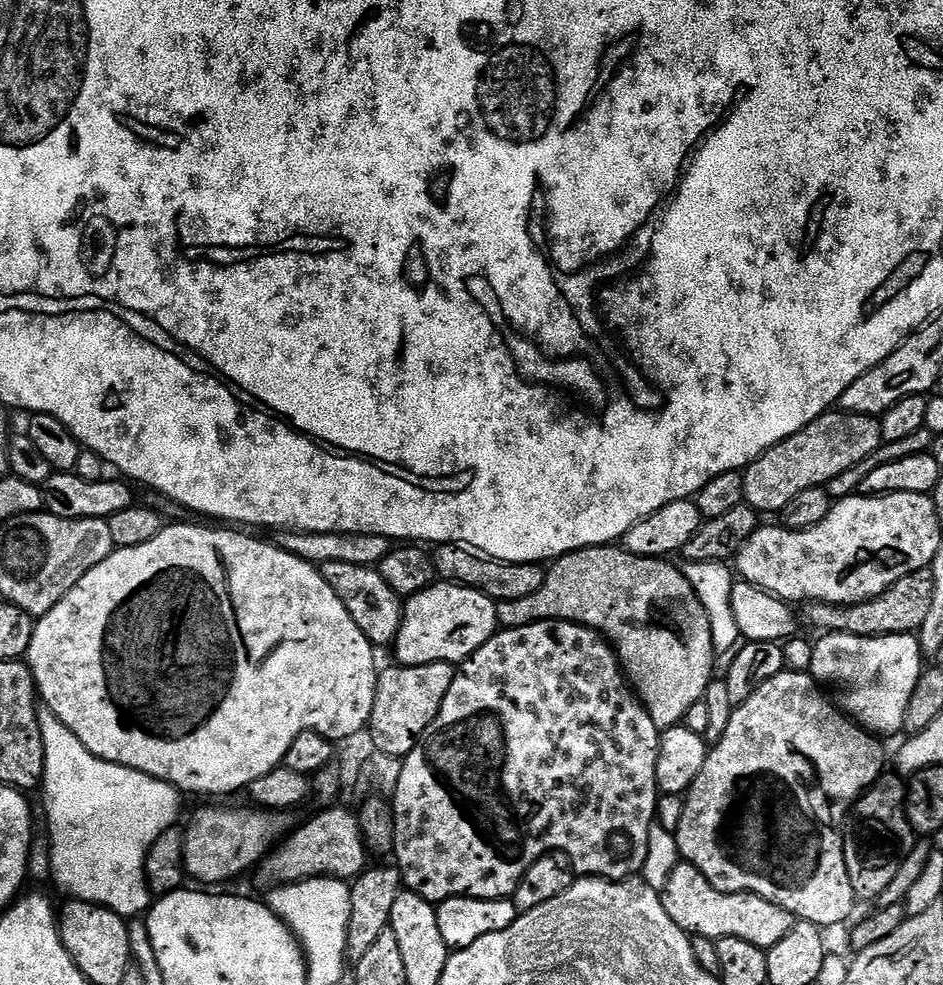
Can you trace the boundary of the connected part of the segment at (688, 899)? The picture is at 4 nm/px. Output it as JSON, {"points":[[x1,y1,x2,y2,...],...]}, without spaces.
{"points":[[677,863,667,880,666,900,672,917,680,923,681,928,693,933,696,931,700,936,709,936,709,941,715,942,729,936,749,940,758,948,769,950,768,948,775,949,779,946,794,930,793,913,783,904,739,890,723,892,722,889,715,888,692,864]]}

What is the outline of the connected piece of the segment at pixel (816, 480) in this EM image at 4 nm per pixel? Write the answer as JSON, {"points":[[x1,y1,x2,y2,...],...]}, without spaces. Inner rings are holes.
{"points":[[832,410,815,420,808,428,803,428,788,440,764,453,754,465,754,484,760,487,760,496,768,508,784,508,795,505,801,498,815,493,815,488,831,485,834,478,856,470,863,460,879,453,886,443,881,421,875,416,861,416,847,410]]}

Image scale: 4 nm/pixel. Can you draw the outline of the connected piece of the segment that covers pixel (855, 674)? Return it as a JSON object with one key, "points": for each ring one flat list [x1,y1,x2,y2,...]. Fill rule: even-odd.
{"points":[[847,634,839,637,840,645,834,652,834,663,830,668,830,676,838,683,852,684,852,708,850,712,863,727,873,734,896,732,906,724,906,717,917,699,918,689,925,675,924,656,920,653,920,644,915,635,907,636,850,636]]}

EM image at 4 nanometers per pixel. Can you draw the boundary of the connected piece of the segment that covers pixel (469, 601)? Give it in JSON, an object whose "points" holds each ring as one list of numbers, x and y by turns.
{"points":[[447,582,436,584,433,588,421,587,418,592,411,595,404,608,403,623,400,632,394,641,396,656,401,665,413,668,419,664,456,664,460,660,468,660,480,647,487,645,497,635,496,608,497,601,488,596,479,588,470,588,467,584]]}

